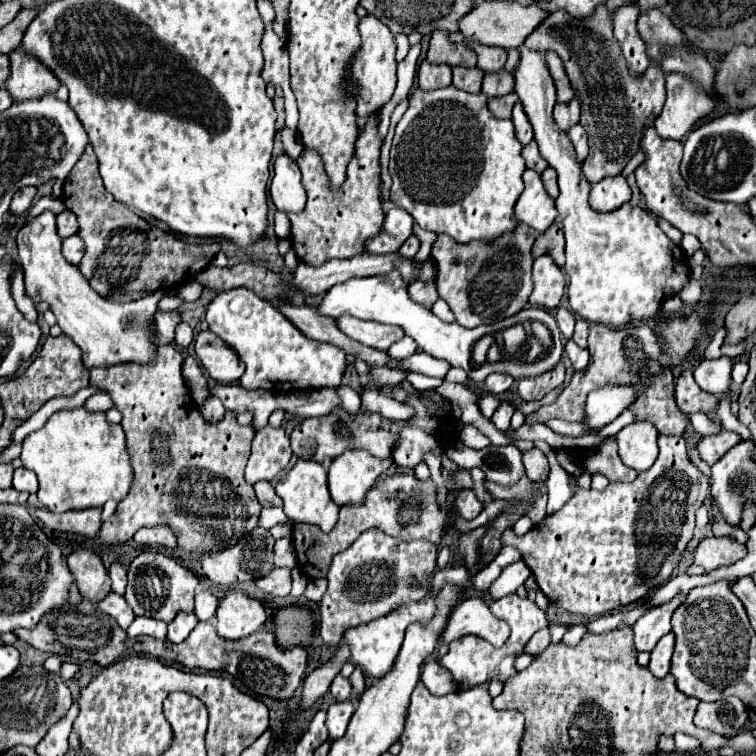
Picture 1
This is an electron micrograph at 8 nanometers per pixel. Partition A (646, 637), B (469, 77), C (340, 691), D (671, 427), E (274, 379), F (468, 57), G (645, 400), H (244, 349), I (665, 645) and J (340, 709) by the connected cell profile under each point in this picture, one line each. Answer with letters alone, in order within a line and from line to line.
A
B
C
D G
E H
F
I
J

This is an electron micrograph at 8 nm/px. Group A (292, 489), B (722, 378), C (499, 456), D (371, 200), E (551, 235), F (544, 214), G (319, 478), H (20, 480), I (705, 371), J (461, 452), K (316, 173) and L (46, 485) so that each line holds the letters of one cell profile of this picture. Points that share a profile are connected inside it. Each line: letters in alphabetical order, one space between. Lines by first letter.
A G
B I
C J
D K
E
F
H
L

